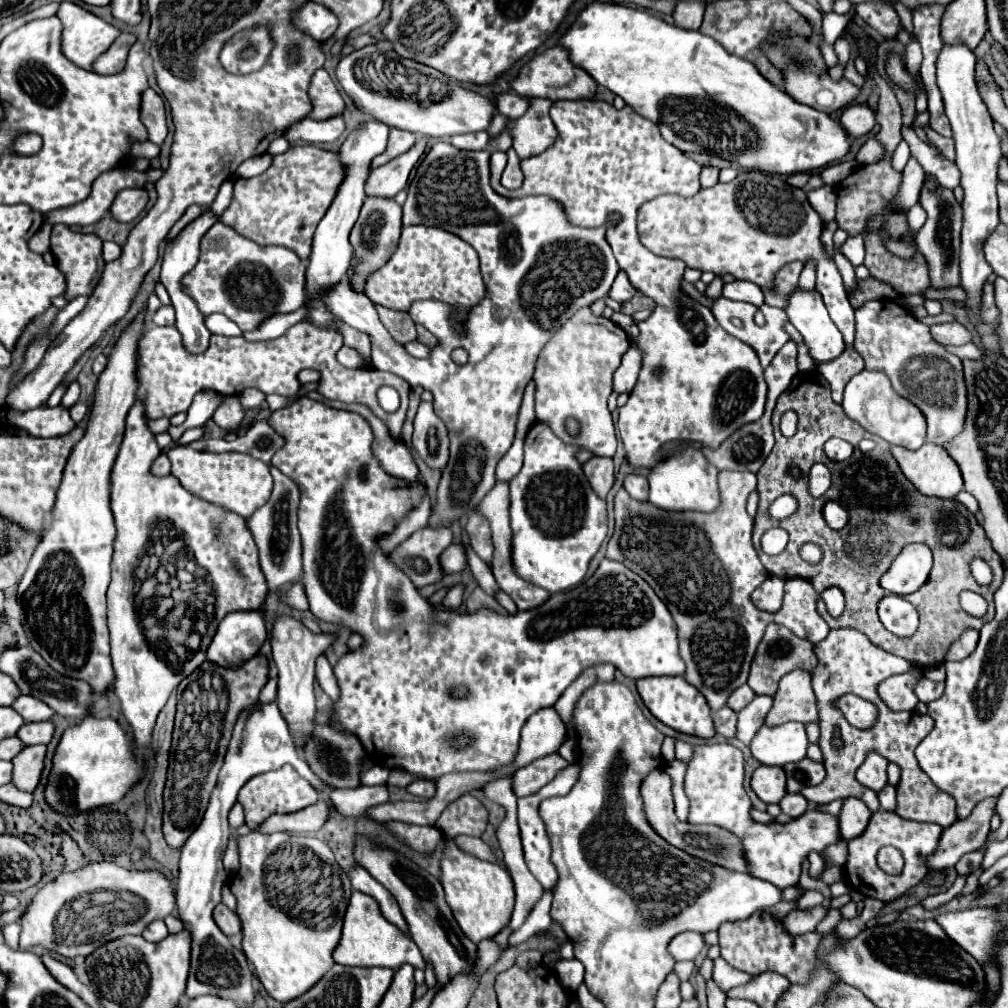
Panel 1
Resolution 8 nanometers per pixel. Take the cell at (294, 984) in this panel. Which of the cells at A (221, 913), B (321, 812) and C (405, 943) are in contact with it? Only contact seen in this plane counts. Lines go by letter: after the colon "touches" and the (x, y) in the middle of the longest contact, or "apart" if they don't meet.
A: touches (239, 921)
B: touches (282, 832)
C: touches (341, 929)

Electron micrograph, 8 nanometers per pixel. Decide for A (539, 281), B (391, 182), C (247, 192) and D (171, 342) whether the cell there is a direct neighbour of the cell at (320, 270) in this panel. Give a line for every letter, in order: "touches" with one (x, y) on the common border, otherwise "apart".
A: touches (336, 316)
B: touches (365, 182)
C: touches (328, 206)
D: touches (328, 326)

